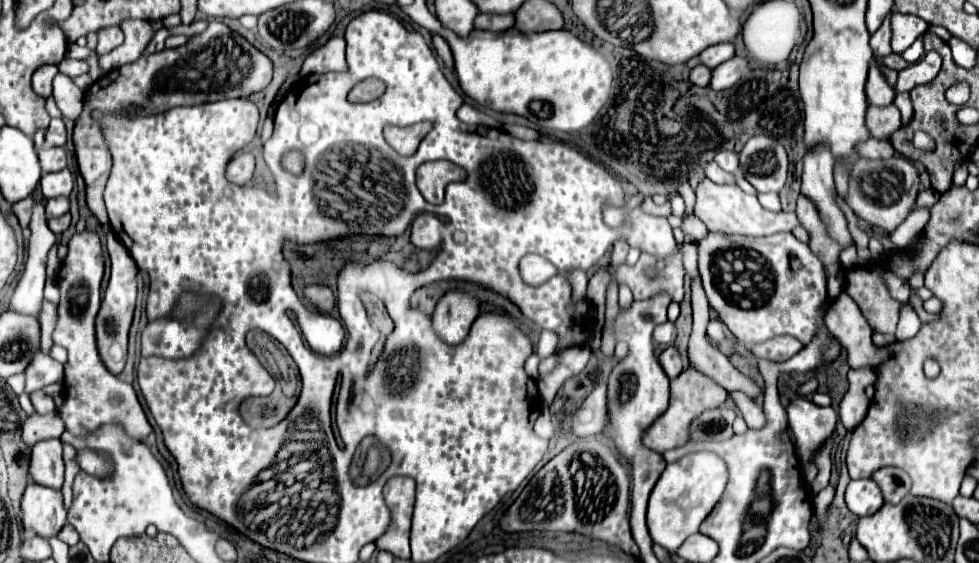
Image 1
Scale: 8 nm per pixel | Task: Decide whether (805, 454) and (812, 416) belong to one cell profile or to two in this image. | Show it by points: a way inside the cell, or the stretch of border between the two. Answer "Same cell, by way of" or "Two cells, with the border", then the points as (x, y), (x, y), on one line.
Same cell, by way of (811, 441)

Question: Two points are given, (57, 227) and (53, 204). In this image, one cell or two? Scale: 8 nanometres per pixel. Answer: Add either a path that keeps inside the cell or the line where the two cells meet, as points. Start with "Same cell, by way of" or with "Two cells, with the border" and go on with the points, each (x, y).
Two cells, with the border (47, 220), (55, 219), (56, 217), (65, 215), (66, 213), (70, 212)

